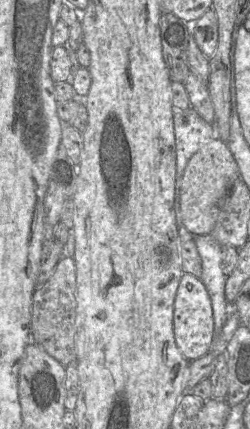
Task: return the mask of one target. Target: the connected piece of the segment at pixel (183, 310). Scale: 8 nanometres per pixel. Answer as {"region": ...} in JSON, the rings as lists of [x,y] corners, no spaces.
{"region":[[[183,273],[177,288],[174,301],[173,331],[176,345],[188,361],[198,359],[212,349],[215,331],[211,299],[202,280],[189,273]]]}

